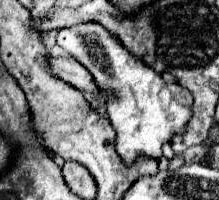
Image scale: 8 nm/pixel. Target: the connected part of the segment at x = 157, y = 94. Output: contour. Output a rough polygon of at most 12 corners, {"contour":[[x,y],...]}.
{"contour":[[97,22],[57,44],[105,92],[123,162],[159,160],[191,94]]}

